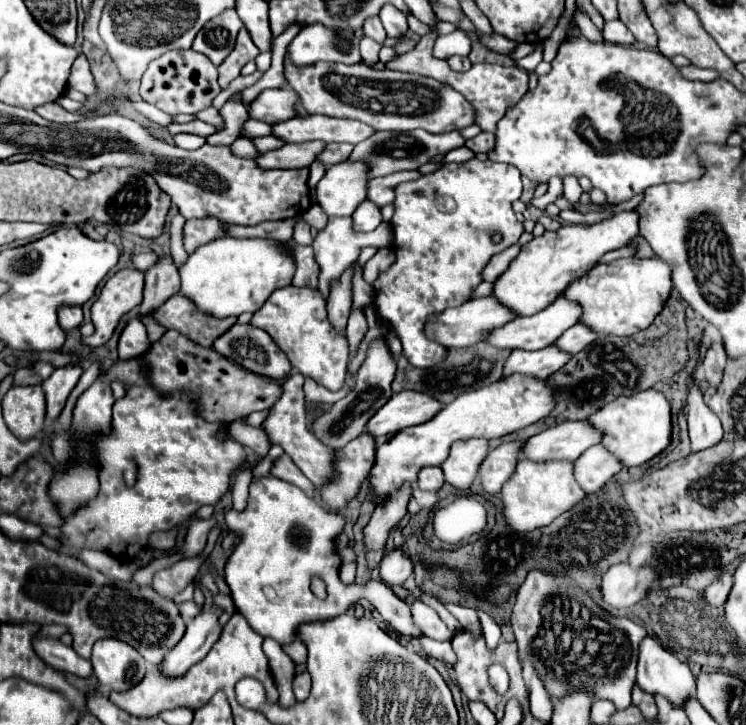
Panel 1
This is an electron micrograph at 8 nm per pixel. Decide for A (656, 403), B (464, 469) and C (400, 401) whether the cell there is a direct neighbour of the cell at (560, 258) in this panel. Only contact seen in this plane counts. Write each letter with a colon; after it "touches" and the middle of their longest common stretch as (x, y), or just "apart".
A: apart
B: apart
C: apart

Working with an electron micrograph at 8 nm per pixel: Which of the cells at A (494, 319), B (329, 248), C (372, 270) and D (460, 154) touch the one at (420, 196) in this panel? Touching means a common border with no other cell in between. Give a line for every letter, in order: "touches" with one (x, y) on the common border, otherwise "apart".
A: touches (439, 312)
B: touches (393, 232)
C: touches (389, 266)
D: touches (458, 162)

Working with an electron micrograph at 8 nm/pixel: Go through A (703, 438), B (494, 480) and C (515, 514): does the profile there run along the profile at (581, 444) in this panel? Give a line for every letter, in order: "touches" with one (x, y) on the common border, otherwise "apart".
A: apart
B: touches (520, 449)
C: touches (545, 460)

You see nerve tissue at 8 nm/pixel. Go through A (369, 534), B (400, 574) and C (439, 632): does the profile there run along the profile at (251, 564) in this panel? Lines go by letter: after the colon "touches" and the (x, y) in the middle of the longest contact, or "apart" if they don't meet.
A: apart
B: touches (384, 582)
C: touches (412, 620)

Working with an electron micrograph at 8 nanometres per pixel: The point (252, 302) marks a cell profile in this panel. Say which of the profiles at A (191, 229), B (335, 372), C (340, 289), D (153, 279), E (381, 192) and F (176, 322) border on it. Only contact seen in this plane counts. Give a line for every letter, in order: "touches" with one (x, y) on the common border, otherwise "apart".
A: touches (206, 243)
B: touches (269, 296)
C: apart
D: touches (179, 280)
E: apart
F: touches (203, 312)

